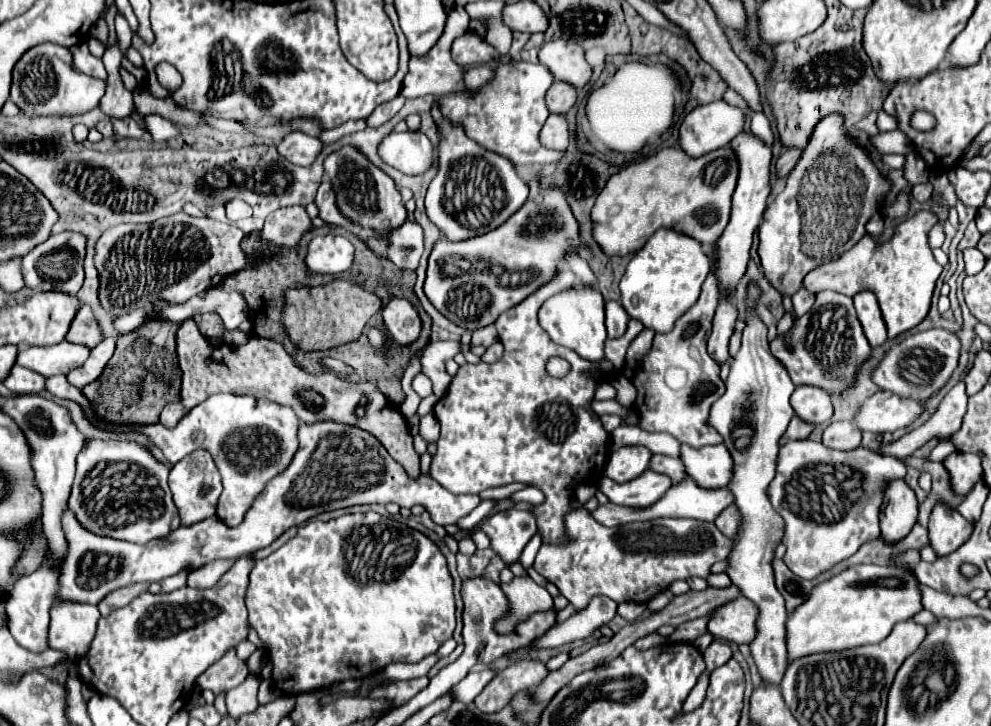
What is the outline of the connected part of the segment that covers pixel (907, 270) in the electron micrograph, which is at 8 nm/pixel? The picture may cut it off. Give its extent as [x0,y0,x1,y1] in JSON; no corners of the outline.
[803,211,943,339]

